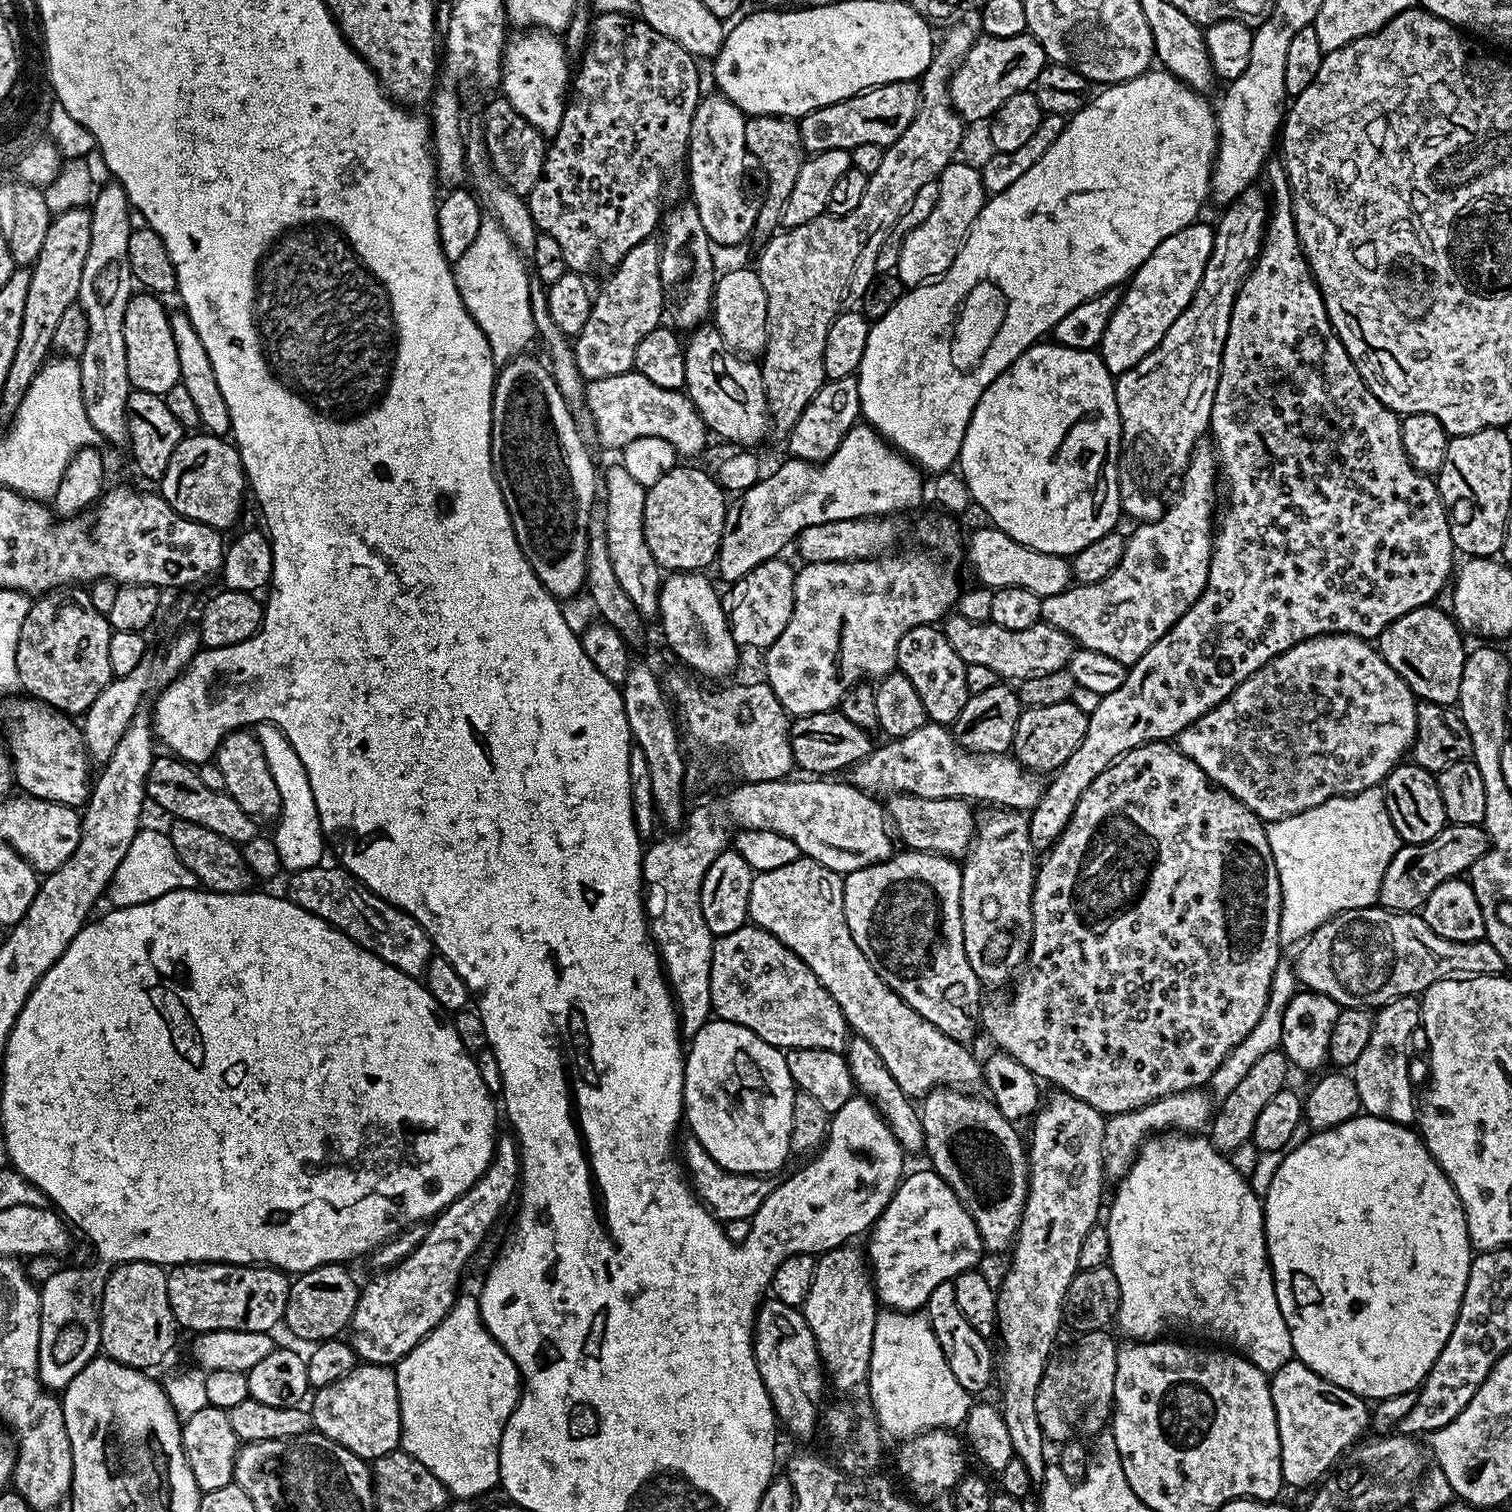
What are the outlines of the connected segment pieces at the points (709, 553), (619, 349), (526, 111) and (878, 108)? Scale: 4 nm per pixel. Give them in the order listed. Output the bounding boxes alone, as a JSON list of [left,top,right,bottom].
[[644,466,729,573],[574,240,666,380],[499,30,570,138],[799,80,920,154]]

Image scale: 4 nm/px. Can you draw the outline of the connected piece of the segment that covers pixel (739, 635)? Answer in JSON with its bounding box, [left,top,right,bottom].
[726,558,796,650]

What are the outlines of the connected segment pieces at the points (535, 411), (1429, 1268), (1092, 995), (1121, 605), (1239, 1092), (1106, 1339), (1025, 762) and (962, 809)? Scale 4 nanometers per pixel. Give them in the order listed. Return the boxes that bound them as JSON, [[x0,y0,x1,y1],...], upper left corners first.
[[492,354,598,598],[1262,1114,1474,1402],[982,740,1281,1114],[1040,443,1218,666],[1208,1049,1290,1154],[1036,1330,1118,1442],[1011,702,1088,774],[886,794,977,858]]

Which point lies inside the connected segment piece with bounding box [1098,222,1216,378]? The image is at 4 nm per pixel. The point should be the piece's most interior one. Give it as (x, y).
(1166, 283)

